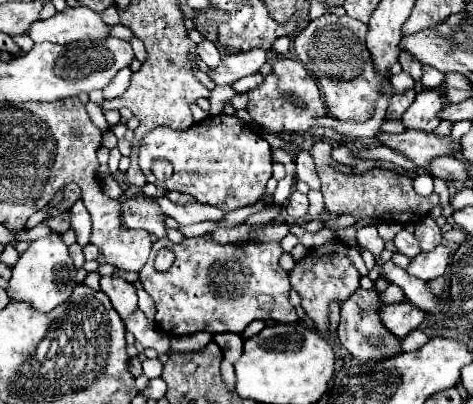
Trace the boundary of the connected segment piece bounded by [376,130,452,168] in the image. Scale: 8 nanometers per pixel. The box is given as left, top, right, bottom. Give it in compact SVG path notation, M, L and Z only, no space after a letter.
M408 130L404 134L384 134L378 132L376 136L384 146L400 150L408 158L416 162L418 168L426 168L434 158L438 156L450 156L450 144L452 136L438 138L434 132L420 132L420 130Z

